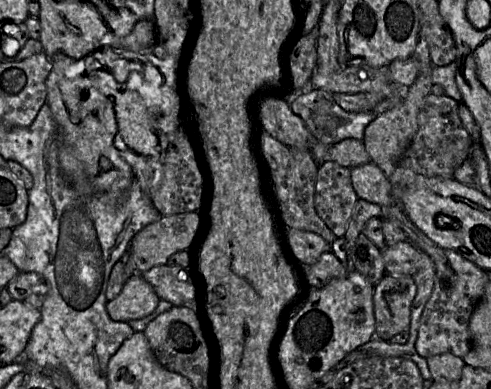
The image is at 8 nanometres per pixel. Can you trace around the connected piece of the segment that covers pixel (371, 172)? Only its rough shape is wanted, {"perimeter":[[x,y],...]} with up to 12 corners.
{"perimeter":[[373,162],[350,170],[358,198],[393,204],[389,179]]}

